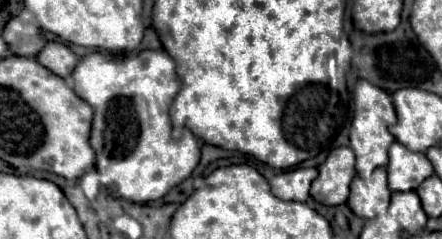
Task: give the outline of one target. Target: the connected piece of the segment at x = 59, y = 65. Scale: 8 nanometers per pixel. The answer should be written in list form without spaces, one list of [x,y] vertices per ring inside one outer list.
[[[49,41],[37,55],[37,61],[43,67],[47,67],[51,73],[55,73],[59,77],[69,77],[77,65],[77,55],[67,45]]]

